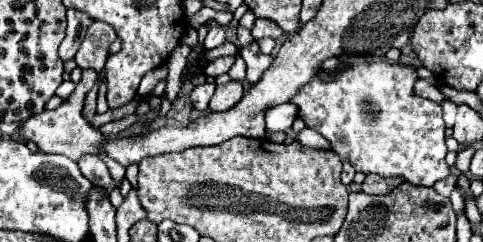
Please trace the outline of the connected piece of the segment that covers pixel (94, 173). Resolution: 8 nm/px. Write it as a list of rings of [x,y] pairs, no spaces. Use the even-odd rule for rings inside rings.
[[[83,156],[79,160],[79,168],[81,168],[81,174],[89,176],[89,180],[93,180],[95,186],[105,190],[105,194],[109,194],[109,192],[113,192],[115,188],[121,186],[121,182],[115,182],[111,178],[107,164],[97,156]]]

